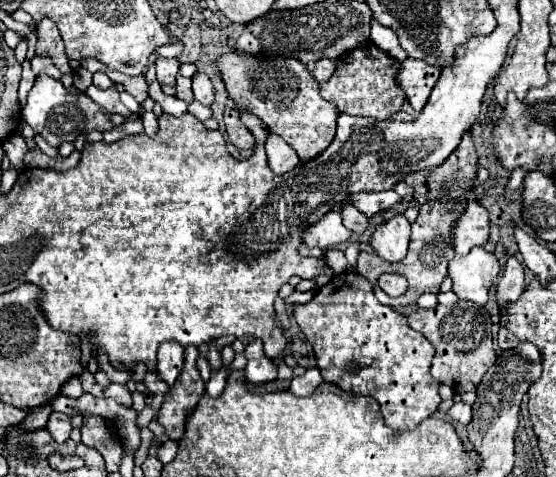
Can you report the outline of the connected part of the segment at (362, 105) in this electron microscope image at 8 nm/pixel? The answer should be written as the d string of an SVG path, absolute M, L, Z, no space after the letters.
M367 41L365 45L337 59L337 69L333 77L321 85L321 97L335 103L341 113L387 119L397 113L407 99L397 85L397 71L393 67L399 67L399 61L377 49L371 41Z

